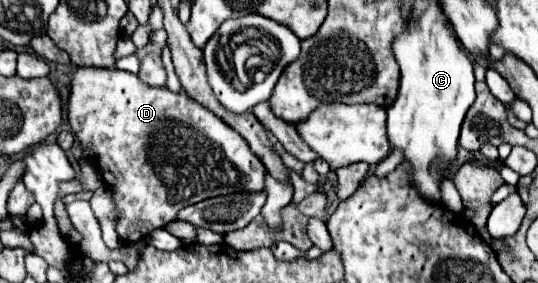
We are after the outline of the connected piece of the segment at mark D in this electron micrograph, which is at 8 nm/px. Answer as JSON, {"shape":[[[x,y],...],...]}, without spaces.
{"shape":[[[91,67],[73,71],[69,123],[81,147],[93,149],[93,159],[99,165],[97,169],[113,191],[113,201],[119,209],[117,233],[125,243],[145,241],[151,231],[163,229],[169,221],[175,221],[183,207],[203,199],[241,191],[265,191],[267,169],[235,129],[185,93],[173,93],[167,87],[147,87],[133,73]]]}

